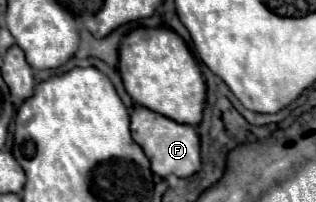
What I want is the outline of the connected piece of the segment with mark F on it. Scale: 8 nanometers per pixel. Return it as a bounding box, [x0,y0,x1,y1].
[131,106,201,178]

